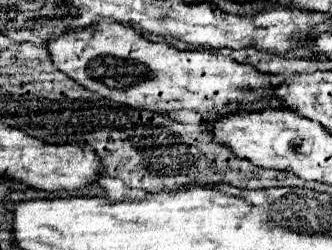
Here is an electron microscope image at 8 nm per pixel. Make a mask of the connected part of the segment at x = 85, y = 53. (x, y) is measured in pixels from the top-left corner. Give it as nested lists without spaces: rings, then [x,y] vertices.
[[[112,19],[88,25],[88,29],[72,29],[72,33],[64,31],[60,37],[48,39],[46,49],[54,65],[70,79],[74,79],[78,85],[132,109],[148,109],[154,113],[192,109],[210,113],[222,111],[226,103],[248,103],[272,95],[272,85],[268,82],[269,75],[257,71],[251,65],[242,65],[230,57],[208,51],[180,51],[166,43],[152,43],[130,25],[122,25]]]

